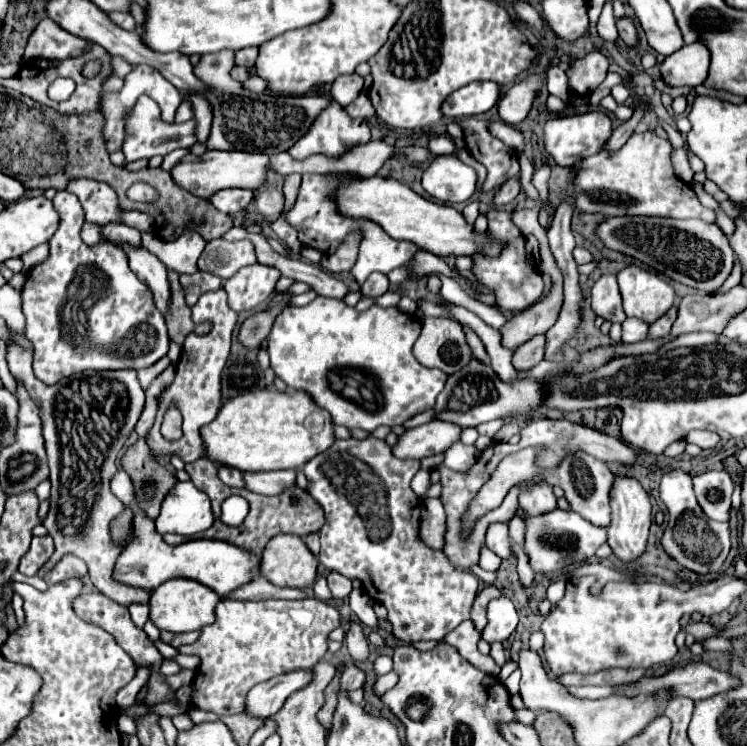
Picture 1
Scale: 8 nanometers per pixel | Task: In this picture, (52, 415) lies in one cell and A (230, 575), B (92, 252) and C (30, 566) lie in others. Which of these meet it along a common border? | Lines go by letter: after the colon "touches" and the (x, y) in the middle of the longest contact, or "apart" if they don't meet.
A: touches (114, 566)
B: touches (73, 374)
C: touches (51, 555)

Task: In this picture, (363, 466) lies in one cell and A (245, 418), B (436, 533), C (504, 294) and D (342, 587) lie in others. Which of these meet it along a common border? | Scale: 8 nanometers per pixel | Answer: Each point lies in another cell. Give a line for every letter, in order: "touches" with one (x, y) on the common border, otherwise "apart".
A: touches (318, 453)
B: touches (419, 531)
C: apart
D: touches (342, 574)

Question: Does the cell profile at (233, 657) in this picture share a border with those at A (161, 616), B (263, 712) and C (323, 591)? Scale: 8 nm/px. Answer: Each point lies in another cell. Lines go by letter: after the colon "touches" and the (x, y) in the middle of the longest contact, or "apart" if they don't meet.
A: touches (214, 616)
B: touches (269, 680)
C: touches (319, 598)

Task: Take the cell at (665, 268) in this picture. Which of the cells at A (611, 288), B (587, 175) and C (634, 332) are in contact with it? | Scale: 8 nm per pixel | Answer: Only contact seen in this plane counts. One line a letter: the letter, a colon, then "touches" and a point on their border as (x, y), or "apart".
A: apart
B: touches (661, 216)
C: apart

